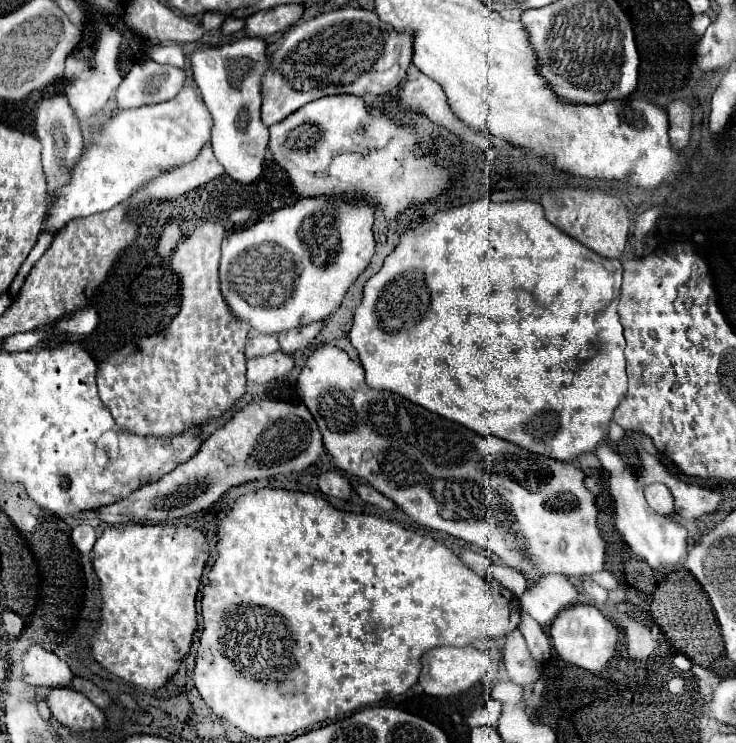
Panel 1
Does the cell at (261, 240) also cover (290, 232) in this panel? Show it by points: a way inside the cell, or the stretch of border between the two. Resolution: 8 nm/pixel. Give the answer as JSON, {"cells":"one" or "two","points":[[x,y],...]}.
{"cells":"one","points":[[272,231]]}

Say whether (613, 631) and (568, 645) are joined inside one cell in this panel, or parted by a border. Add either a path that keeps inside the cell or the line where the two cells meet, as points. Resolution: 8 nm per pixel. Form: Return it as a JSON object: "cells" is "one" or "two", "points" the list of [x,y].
{"cells":"one","points":[[591,650]]}

